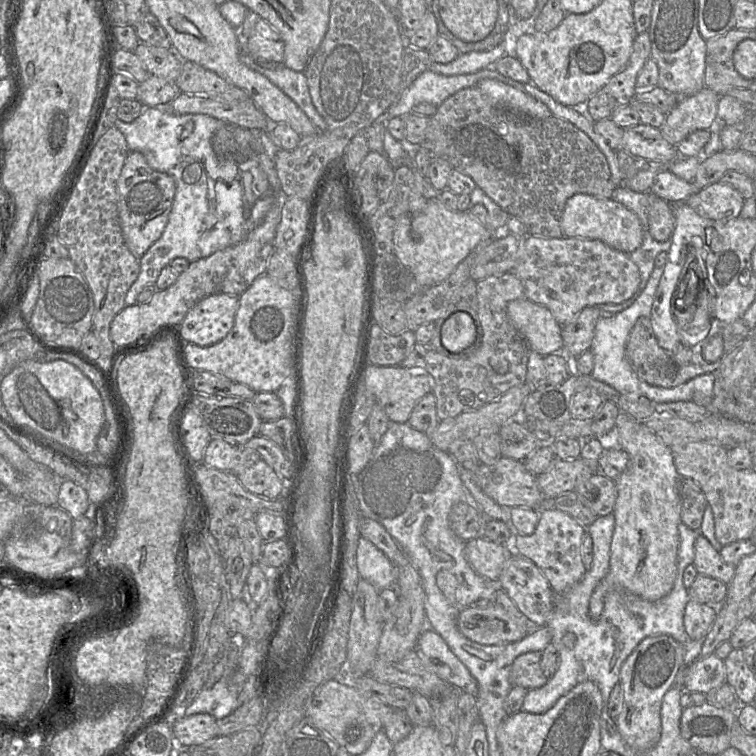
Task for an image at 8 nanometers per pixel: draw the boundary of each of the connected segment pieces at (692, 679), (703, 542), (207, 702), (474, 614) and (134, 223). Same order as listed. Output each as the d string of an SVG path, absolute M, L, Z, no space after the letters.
M712 653L691 665L683 689L687 692L708 693L724 683L726 683L725 662Z
M698 535L695 558L692 563L697 572L729 584L735 575L735 566L726 563L706 537Z
M222 678L212 687L202 690L185 709L184 716L207 713L219 720L228 716L238 707L237 686L230 678Z
M496 602L489 606L474 603L459 614L457 625L466 638L482 645L517 642L540 628L524 615L515 616Z
M129 152L117 182L118 214L125 244L137 259L161 237L175 192L175 181L170 175L152 169L140 152Z

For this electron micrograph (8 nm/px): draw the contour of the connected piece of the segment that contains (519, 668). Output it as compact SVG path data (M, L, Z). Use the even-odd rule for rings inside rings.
M540 651L522 654L512 663L510 681L513 685L532 690L542 687L548 680L544 673L543 655Z

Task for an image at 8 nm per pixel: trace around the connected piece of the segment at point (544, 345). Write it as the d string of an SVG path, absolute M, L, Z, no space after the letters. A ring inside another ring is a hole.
M523 296L508 304L507 314L531 350L543 357L563 350L562 325L545 306Z

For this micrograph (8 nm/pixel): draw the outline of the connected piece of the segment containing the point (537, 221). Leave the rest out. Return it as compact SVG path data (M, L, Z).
M476 86L462 89L448 97L440 106L436 113L429 118L429 124L425 135L420 142L420 146L433 158L447 161L451 166L462 174L470 176L478 187L480 187L491 199L493 199L509 215L519 218L526 226L529 235L536 235L544 238L562 238L561 217L569 198L576 194L587 194L595 198L610 199L614 190L617 188L611 180L611 173L608 161L604 154L594 144L587 134L578 129L567 120L551 115L545 119L533 119L520 115L511 110L495 105L485 94Z

